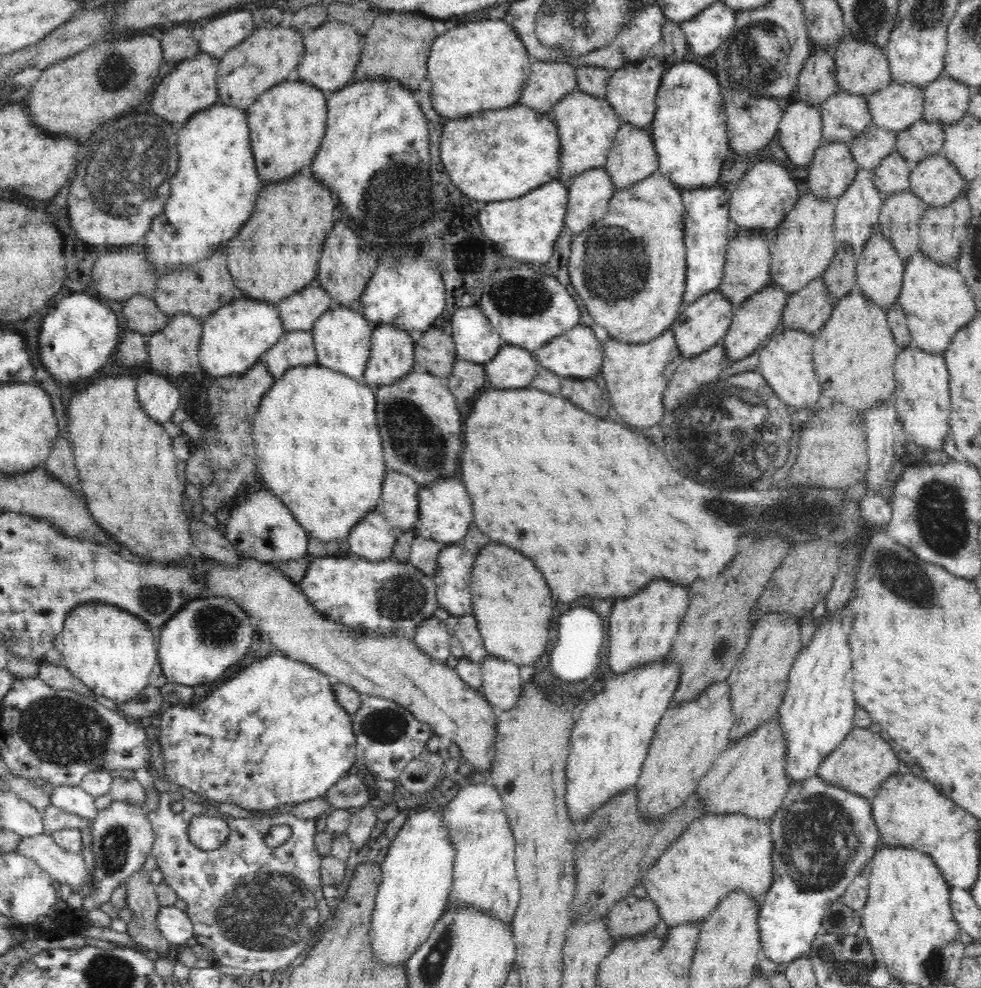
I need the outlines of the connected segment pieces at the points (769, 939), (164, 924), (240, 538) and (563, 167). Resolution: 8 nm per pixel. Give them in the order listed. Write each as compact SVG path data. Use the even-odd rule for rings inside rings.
M812 776L804 782L791 784L782 806L768 820L773 842L772 875L774 882L759 905L758 928L761 956L783 968L795 958L804 957L813 940L822 932L824 912L846 892L852 880L869 866L880 844L871 802L856 793Z
M174 906L161 907L157 914L157 925L162 936L174 944L186 943L194 935L194 925L186 911Z
M262 485L248 488L238 505L231 508L225 523L226 537L244 556L250 556L265 563L281 560L298 560L309 556L307 551L309 534L300 526L292 511Z
M578 89L558 100L552 107L551 112L556 129L558 129L557 136L560 137L560 176L558 176L557 180L568 187L571 180L581 172L594 167L605 166L609 150L615 141L622 122L618 117L618 113L612 109L612 105L610 105L607 98L594 97Z

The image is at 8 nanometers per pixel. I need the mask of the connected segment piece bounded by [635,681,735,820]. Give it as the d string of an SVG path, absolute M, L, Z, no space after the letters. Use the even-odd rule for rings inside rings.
M728 681L714 683L696 698L669 705L656 727L639 782L635 785L640 798L639 812L645 818L660 820L680 808L695 793L700 780L729 744L728 740L706 738L729 738L734 721Z

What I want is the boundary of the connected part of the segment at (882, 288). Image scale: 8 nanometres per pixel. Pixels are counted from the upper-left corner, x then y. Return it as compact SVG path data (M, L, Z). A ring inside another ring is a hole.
M880 230L876 231L858 252L856 260L856 289L864 294L870 301L888 312L894 303L898 303L898 296L903 286L905 272L905 259L900 257L892 241L886 239Z

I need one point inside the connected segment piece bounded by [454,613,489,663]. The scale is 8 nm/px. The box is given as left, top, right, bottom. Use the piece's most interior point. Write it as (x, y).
(466, 629)

